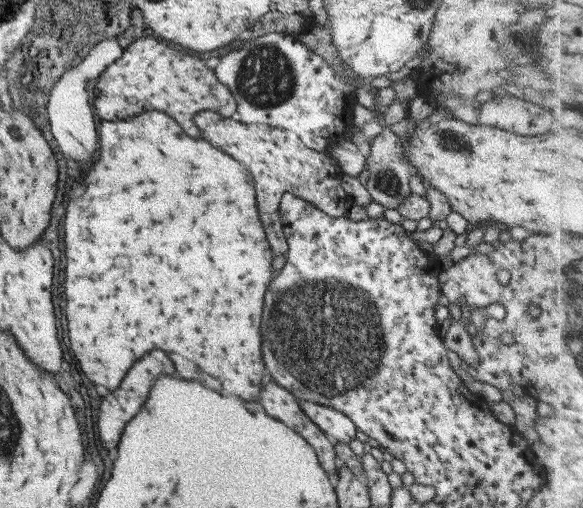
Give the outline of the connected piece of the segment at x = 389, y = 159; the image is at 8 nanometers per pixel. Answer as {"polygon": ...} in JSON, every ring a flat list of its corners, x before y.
{"polygon":[[383,128,370,144,370,156,366,158,365,167,368,172,366,189,370,193,372,203,383,205,386,208,396,208,406,197,412,195,408,187,410,181,409,163,405,161,403,153,406,153,406,144,394,132]]}

